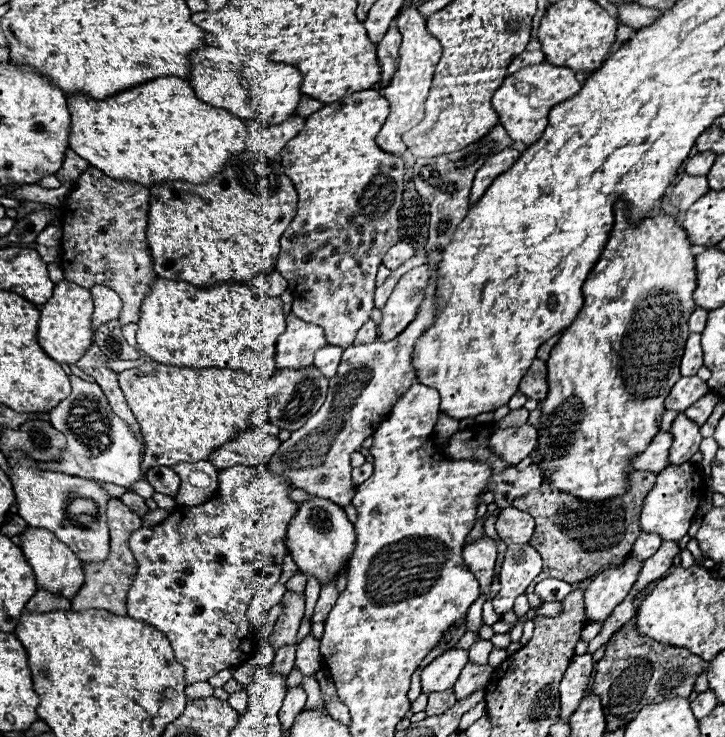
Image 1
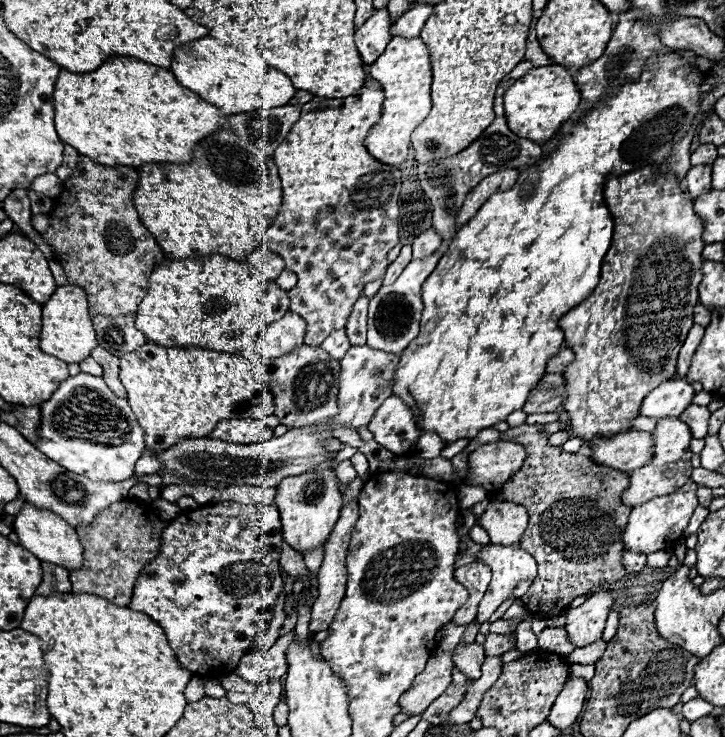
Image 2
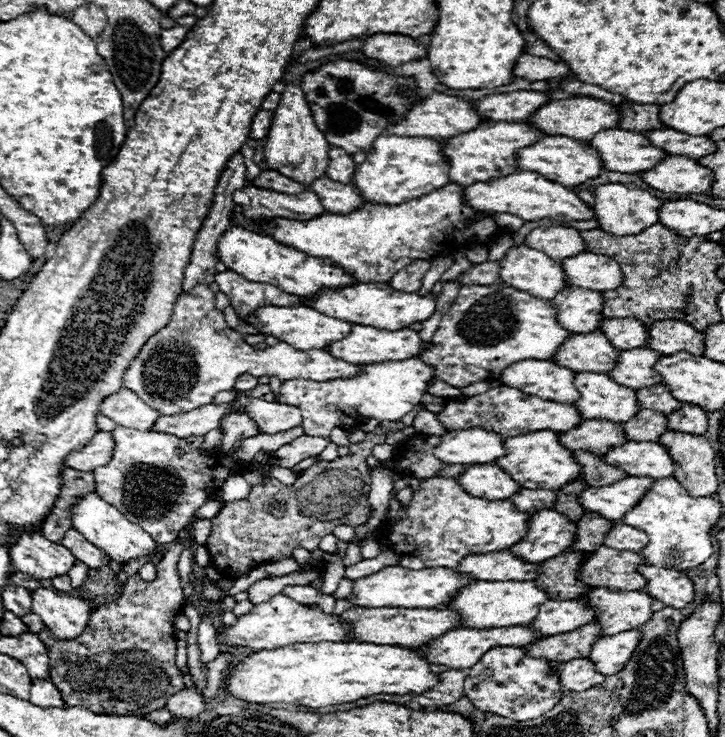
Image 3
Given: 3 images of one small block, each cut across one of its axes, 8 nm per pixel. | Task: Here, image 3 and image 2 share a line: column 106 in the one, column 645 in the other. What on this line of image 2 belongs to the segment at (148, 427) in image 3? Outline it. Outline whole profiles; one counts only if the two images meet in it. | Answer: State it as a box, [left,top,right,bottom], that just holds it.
[642,380,694,418]

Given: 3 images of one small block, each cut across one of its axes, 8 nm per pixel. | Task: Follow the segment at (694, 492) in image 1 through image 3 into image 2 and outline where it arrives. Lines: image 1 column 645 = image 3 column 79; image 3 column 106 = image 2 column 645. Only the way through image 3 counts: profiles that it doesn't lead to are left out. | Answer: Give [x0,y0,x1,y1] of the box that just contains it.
[624,482,698,554]

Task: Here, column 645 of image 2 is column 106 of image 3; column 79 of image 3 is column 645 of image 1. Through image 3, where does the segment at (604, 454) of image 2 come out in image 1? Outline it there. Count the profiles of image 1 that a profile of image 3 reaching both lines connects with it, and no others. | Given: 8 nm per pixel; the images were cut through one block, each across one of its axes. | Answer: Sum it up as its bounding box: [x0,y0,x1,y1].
[632,432,672,472]

